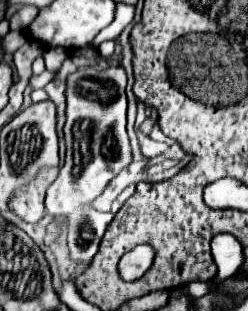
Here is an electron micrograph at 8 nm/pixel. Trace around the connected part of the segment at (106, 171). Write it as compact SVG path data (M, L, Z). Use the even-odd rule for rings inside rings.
M80 67L70 73L66 79L66 123L64 123L64 141L66 154L64 167L59 170L56 181L48 187L46 193L46 213L52 217L64 215L68 219L68 249L70 257L78 263L88 265L98 251L98 245L104 235L104 225L112 221L112 213L94 211L92 199L96 199L104 187L132 161L132 147L126 135L126 73L118 67L108 67L98 73L98 67ZM78 127L88 127L88 135L80 135Z

